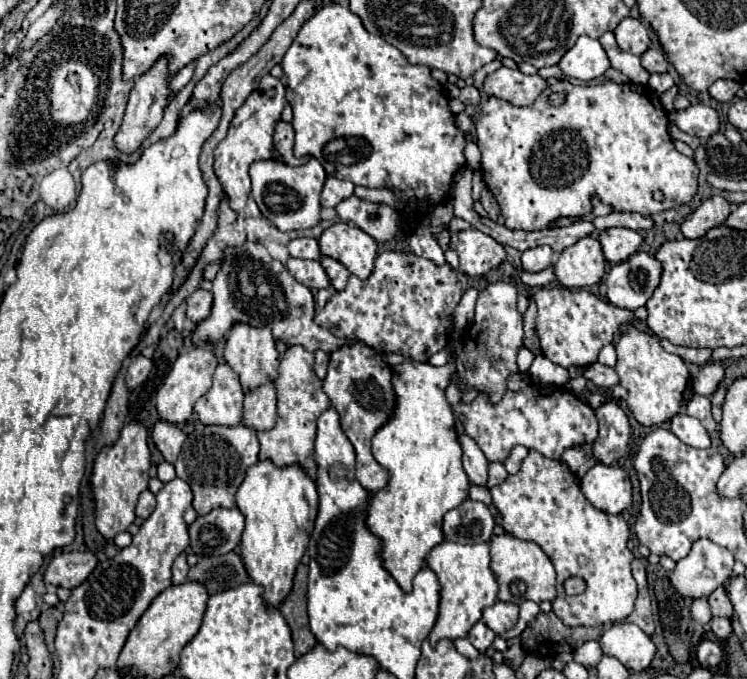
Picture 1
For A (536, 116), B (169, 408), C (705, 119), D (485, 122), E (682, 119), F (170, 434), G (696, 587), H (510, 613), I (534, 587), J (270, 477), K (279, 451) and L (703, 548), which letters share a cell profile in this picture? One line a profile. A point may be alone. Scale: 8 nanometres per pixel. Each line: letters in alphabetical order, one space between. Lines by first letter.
A D
B
C E
F
G L
H
I
J
K

